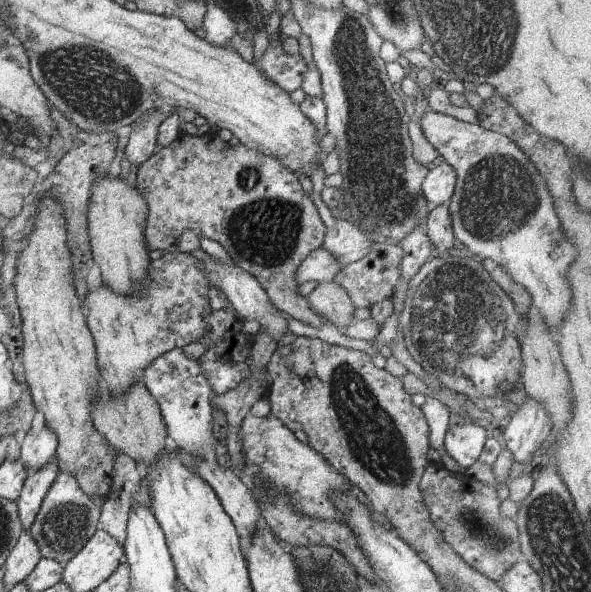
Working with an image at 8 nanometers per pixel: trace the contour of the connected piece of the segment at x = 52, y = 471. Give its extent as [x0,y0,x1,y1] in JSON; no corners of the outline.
[16,459,58,530]

